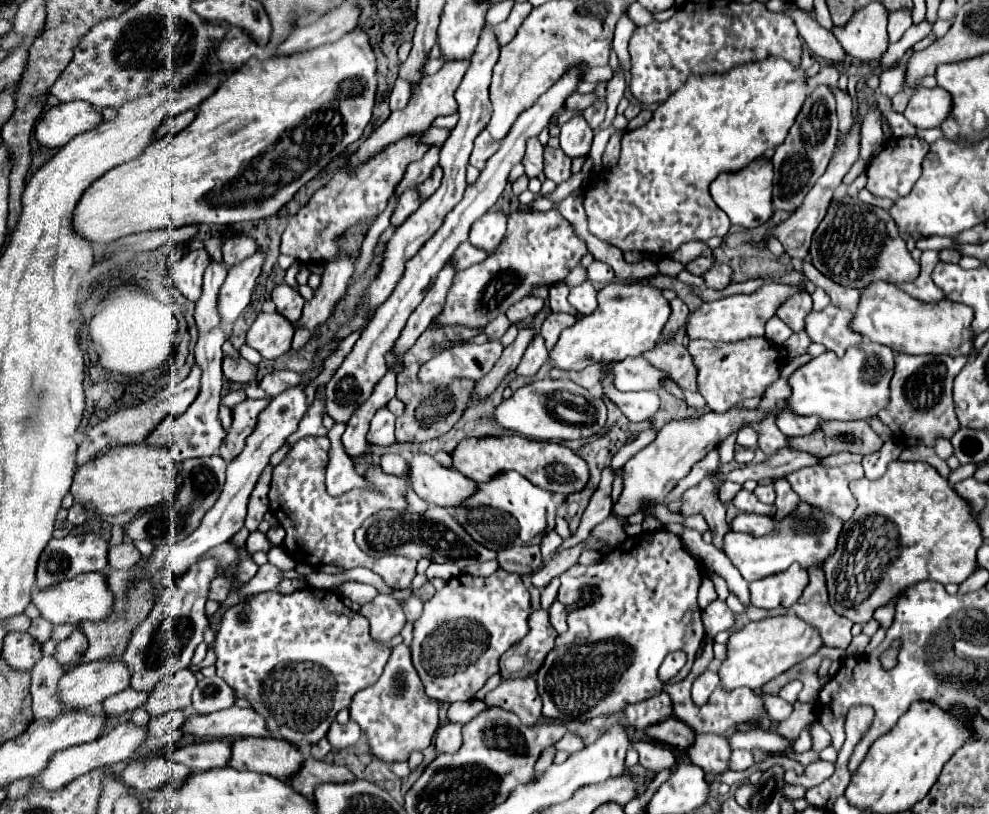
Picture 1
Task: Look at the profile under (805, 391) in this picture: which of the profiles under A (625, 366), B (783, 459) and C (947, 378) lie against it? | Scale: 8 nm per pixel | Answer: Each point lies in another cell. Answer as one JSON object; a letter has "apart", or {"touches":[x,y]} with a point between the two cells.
{"A":"apart","B":"apart","C":{"touches":[889,385]}}

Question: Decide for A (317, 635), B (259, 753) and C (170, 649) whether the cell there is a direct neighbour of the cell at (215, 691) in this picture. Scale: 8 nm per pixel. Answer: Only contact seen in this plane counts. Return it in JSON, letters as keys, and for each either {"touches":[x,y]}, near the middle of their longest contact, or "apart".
{"A":{"touches":[227,684]},"B":"apart","C":"apart"}

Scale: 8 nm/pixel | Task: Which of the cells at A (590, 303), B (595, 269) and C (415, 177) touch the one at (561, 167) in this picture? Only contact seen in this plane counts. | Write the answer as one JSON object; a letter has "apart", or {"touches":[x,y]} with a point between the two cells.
{"A":"apart","B":"apart","C":"apart"}

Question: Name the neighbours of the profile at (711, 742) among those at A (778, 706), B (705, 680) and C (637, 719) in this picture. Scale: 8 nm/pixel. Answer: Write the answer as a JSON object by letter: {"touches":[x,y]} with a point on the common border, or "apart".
{"A":"apart","B":"apart","C":"apart"}

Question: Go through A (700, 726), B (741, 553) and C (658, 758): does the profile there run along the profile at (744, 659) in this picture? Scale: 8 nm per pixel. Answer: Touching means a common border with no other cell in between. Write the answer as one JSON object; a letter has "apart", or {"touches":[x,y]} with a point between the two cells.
{"A":{"touches":[739,687]},"B":"apart","C":"apart"}

